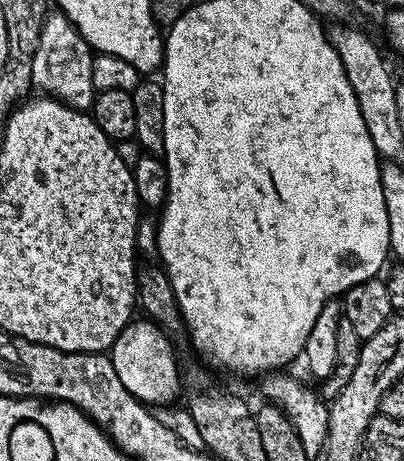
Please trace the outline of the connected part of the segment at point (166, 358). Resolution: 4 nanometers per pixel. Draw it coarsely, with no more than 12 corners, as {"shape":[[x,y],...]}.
{"shape":[[144,317],[112,342],[118,381],[145,405],[179,391],[173,340]]}

